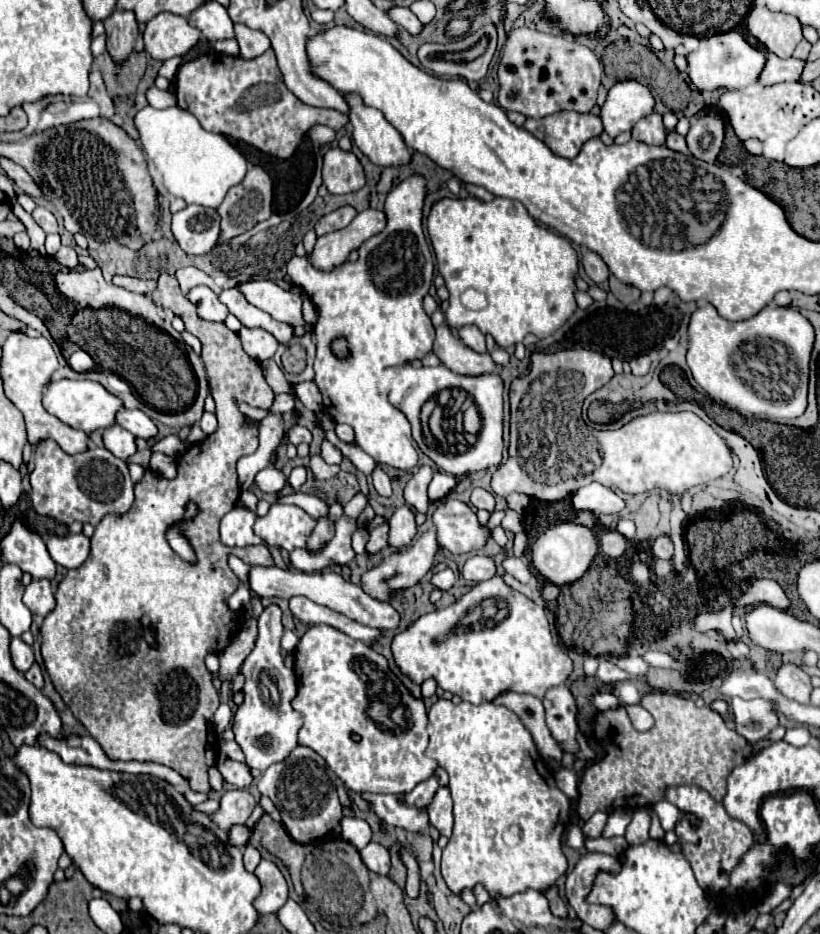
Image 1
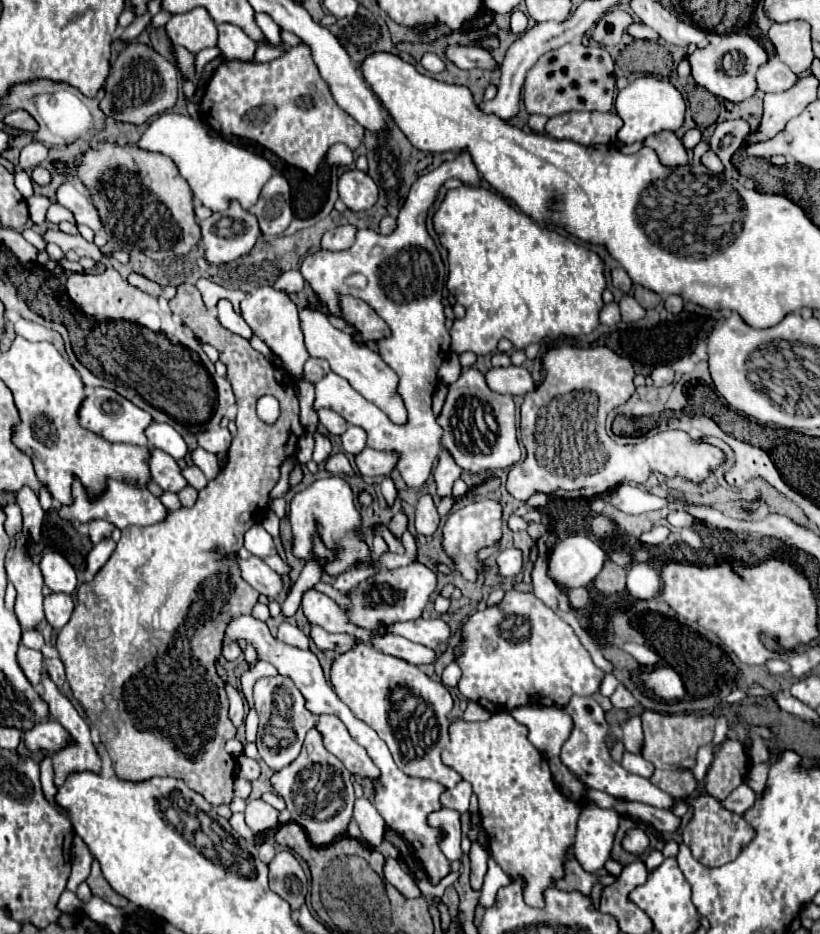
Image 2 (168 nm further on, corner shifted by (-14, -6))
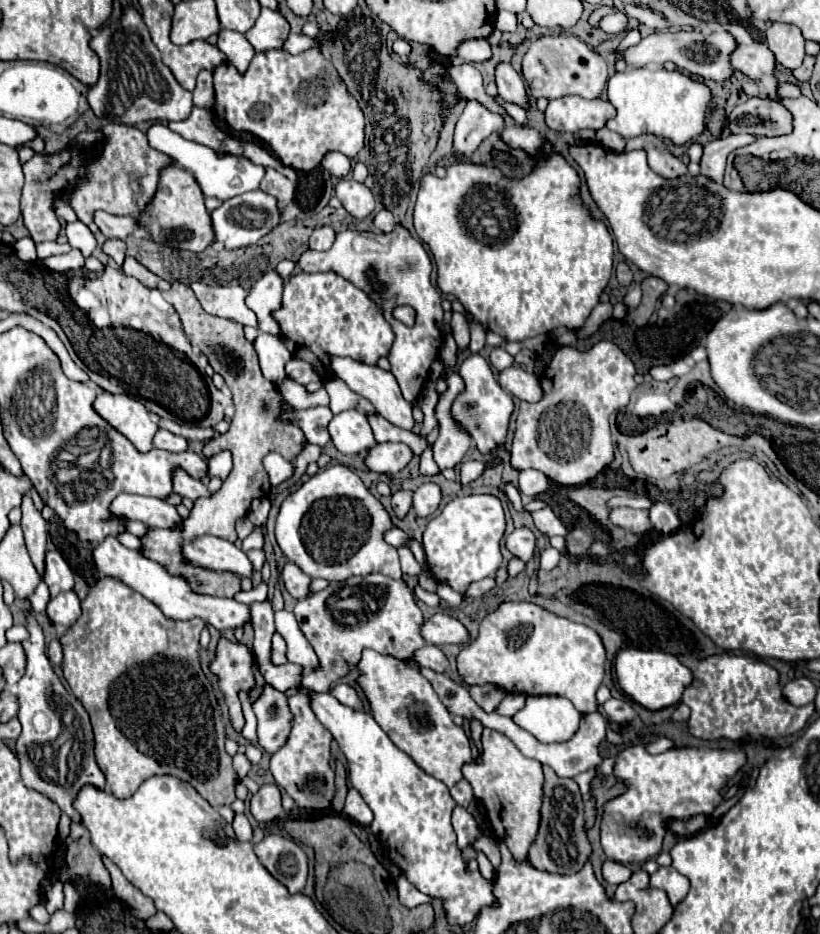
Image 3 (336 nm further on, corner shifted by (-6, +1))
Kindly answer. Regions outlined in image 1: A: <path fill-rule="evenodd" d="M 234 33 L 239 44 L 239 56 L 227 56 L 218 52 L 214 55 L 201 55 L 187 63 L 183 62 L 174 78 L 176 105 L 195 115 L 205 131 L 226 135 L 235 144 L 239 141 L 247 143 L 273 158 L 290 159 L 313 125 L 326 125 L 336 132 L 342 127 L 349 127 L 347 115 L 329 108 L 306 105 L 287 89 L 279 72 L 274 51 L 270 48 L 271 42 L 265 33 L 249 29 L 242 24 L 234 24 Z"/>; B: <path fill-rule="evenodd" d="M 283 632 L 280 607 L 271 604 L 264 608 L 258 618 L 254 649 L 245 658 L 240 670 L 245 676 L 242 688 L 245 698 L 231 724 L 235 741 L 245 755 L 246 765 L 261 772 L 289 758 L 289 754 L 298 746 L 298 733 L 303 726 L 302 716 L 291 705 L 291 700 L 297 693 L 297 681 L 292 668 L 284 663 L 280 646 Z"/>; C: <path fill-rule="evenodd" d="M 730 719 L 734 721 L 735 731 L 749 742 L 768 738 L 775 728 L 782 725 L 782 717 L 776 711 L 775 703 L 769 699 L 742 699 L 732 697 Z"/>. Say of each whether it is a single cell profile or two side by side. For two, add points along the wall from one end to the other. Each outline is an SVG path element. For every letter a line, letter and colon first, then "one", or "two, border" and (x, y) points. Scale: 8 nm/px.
A: two, border (269, 47), (255, 58), (248, 59), (239, 56)
B: one
C: one

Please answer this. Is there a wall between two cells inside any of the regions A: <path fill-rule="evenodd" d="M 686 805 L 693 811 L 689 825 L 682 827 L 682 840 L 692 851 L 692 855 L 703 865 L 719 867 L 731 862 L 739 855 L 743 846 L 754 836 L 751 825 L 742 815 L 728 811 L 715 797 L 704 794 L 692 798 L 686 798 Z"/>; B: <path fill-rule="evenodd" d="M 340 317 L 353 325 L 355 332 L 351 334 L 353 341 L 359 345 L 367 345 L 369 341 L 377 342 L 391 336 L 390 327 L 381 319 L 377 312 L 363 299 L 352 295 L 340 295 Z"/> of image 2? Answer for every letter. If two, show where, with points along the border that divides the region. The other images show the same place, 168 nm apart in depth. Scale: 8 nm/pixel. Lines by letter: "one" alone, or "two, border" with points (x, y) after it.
A: one
B: one

